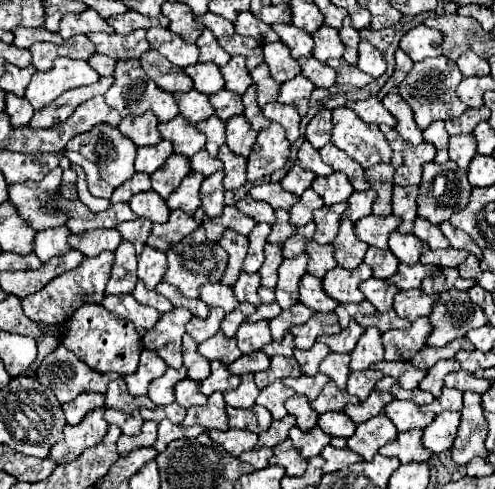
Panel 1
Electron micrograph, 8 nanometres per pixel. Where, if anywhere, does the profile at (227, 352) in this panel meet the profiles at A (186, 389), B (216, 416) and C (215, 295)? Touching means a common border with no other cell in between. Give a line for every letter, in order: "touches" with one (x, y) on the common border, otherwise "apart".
A: apart
B: apart
C: apart

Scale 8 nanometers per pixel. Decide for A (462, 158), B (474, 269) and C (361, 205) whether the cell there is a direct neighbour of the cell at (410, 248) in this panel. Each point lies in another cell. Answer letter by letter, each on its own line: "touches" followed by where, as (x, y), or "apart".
A: apart
B: apart
C: apart

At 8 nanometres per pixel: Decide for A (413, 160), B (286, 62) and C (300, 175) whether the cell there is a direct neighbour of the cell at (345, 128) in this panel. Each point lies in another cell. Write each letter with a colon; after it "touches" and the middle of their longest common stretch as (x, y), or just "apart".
A: touches (387, 142)
B: apart
C: apart

